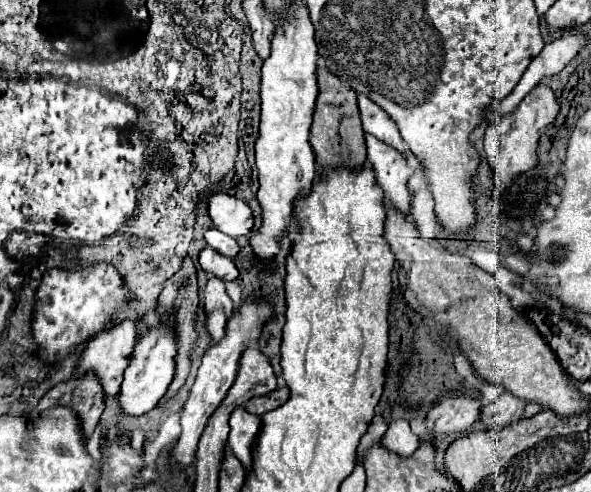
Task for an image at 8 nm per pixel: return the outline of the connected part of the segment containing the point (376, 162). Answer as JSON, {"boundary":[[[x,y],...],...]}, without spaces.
{"boundary":[[[366,135],[366,147],[366,161],[376,171],[378,185],[384,189],[388,203],[402,215],[410,217],[410,169],[406,159],[402,159],[402,155],[398,155],[398,151],[394,151],[392,147],[386,147],[386,143],[378,143],[378,139],[374,139],[372,135]]]}

